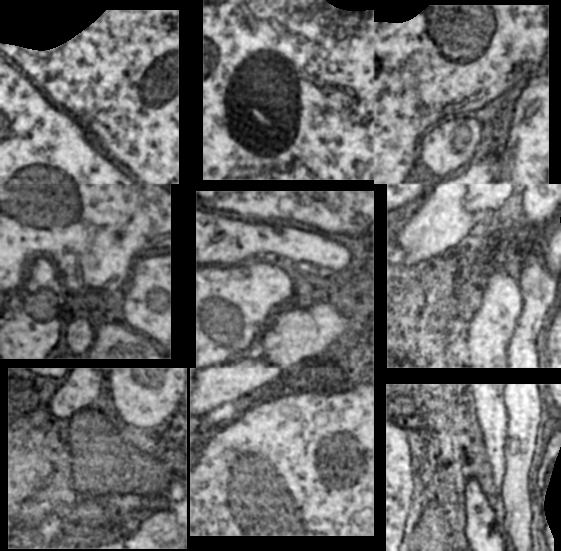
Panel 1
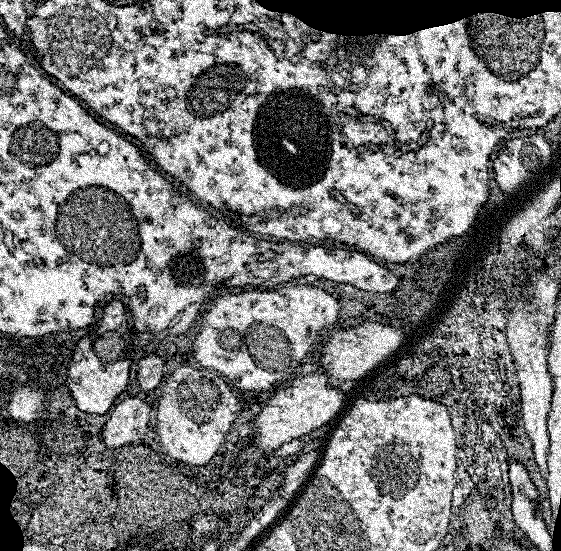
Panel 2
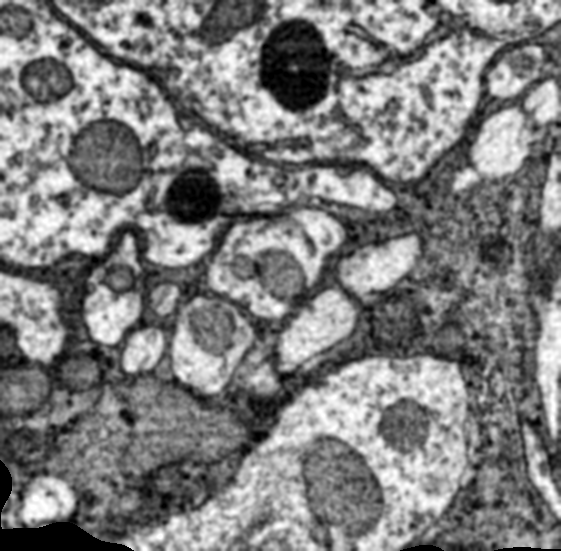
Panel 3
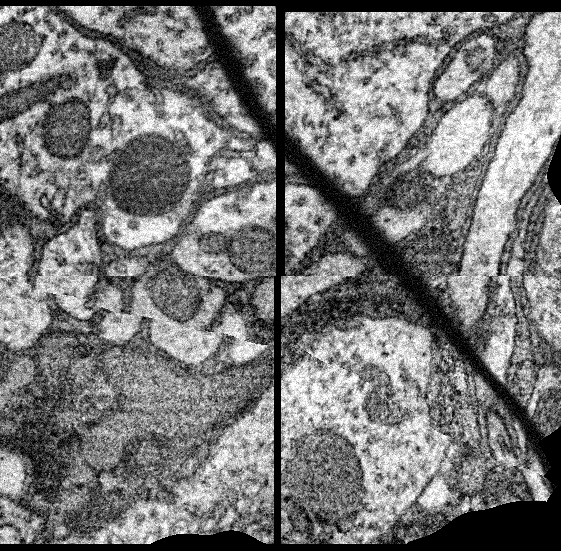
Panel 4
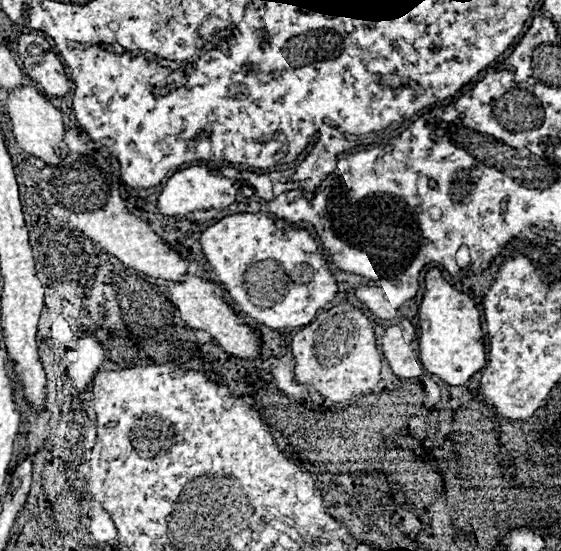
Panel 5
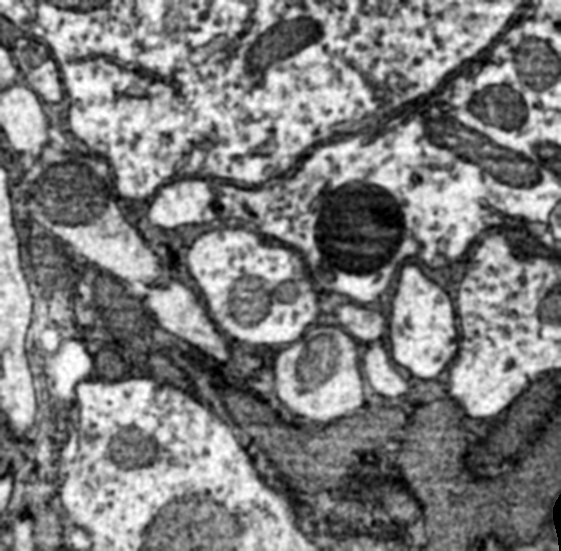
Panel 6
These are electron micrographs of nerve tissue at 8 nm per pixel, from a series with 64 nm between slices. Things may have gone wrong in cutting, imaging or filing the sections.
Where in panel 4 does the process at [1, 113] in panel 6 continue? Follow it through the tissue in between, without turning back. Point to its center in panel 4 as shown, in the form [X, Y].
[463, 132]

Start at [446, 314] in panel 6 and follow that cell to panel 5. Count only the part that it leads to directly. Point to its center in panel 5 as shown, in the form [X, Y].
[449, 342]

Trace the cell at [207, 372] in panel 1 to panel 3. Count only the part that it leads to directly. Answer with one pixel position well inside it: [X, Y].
[330, 319]

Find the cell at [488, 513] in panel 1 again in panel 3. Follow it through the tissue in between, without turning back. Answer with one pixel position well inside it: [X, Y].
[538, 463]

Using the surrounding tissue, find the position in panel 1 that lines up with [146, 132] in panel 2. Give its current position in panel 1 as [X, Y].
[99, 115]

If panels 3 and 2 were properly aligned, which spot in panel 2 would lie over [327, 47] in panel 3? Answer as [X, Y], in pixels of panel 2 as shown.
[329, 125]

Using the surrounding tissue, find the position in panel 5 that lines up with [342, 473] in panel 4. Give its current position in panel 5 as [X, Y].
[192, 504]

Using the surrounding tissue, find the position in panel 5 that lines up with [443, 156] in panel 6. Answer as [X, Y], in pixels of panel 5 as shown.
[460, 162]

